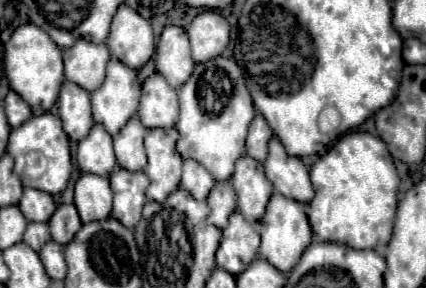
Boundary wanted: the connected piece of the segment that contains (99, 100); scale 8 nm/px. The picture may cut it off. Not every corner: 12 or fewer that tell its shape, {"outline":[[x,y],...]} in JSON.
{"outline":[[111,60],[91,92],[93,118],[115,136],[135,116],[141,82]]}

